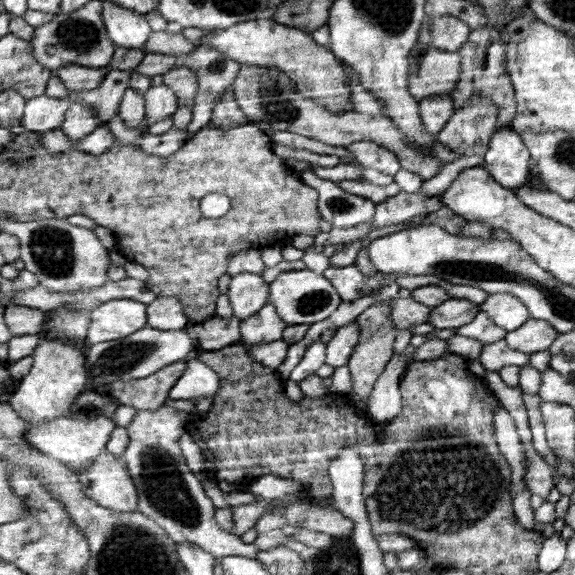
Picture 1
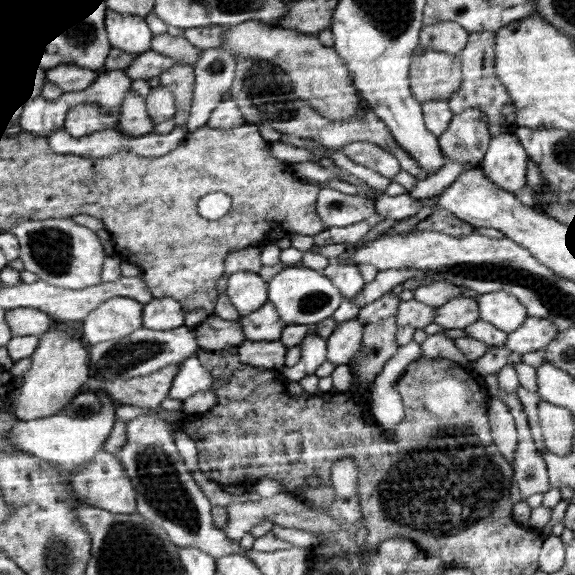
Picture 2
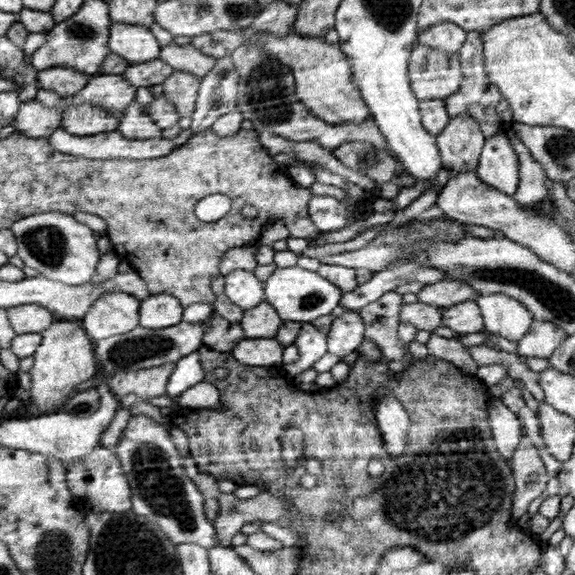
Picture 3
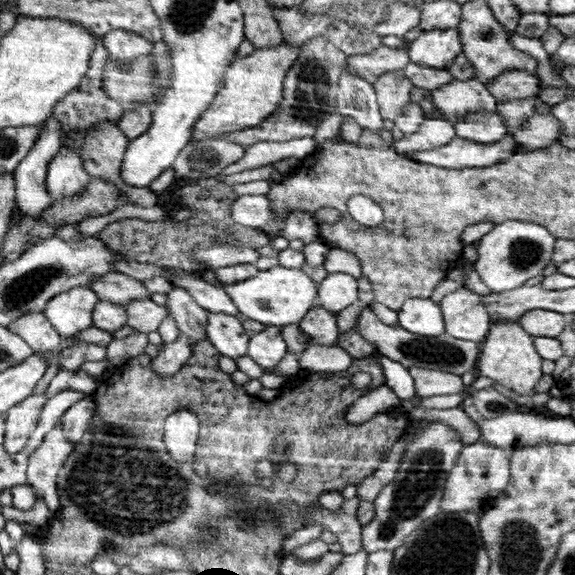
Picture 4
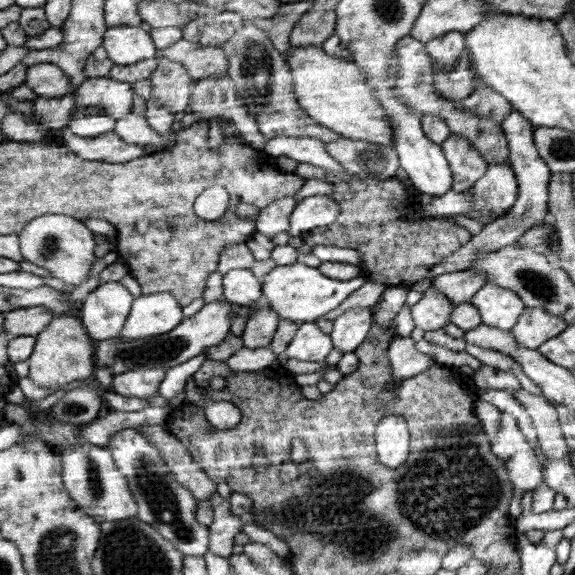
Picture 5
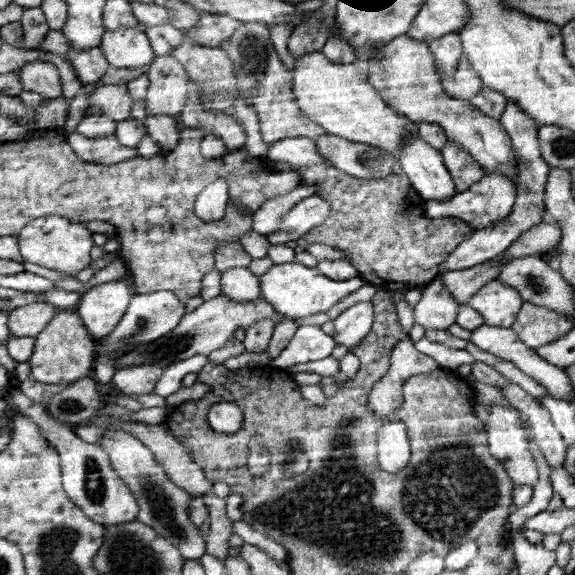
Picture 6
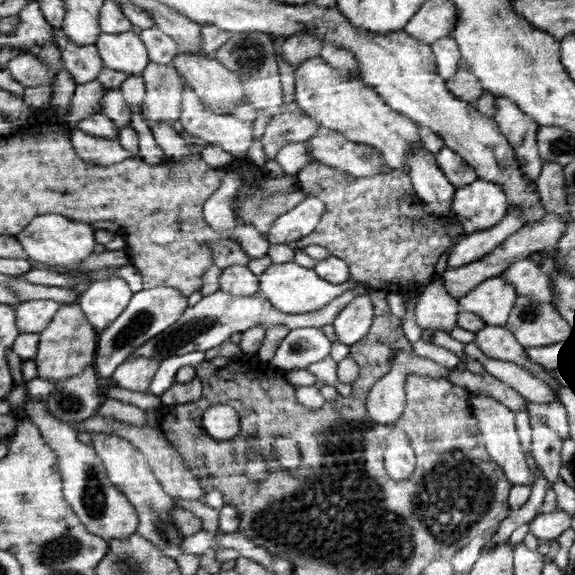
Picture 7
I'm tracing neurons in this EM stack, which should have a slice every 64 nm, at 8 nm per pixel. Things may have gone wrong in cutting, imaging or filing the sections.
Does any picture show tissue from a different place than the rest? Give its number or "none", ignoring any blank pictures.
none

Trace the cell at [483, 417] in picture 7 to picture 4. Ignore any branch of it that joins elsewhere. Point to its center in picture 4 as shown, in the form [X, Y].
[46, 460]

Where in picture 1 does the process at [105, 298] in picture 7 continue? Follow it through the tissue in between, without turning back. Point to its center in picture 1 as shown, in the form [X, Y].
[122, 317]

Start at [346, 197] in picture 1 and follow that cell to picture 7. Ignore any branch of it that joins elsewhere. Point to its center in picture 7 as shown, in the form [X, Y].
[299, 223]

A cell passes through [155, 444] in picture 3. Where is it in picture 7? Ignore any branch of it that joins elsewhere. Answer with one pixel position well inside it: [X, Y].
[128, 467]

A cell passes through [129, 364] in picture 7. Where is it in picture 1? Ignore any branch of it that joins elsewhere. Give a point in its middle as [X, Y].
[147, 394]

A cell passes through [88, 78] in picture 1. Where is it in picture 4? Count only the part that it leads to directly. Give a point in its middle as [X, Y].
[515, 86]

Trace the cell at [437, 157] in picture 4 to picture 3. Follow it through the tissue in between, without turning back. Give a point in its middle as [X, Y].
[109, 146]

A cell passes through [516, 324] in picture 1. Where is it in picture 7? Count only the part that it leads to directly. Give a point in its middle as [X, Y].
[493, 301]

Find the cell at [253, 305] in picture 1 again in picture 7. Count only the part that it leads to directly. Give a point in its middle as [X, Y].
[239, 280]

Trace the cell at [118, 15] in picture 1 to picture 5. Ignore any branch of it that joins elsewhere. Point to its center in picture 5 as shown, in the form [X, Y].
[128, 46]

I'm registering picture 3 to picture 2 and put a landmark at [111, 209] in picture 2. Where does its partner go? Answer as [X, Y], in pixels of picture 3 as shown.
[108, 207]

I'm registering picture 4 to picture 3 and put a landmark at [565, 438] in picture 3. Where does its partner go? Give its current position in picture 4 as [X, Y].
[11, 430]

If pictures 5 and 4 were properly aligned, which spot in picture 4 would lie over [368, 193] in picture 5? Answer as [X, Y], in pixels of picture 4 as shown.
[207, 192]

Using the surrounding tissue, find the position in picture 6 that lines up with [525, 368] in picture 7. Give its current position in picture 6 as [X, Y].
[527, 367]

